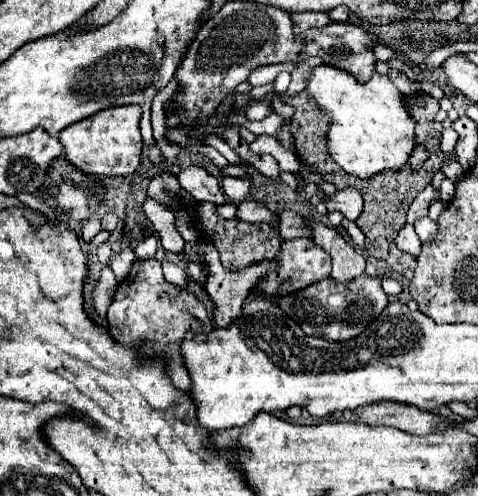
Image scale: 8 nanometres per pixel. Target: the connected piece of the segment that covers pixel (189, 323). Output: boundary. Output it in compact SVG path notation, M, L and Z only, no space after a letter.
M158 259L134 261L128 277L120 283L106 317L108 331L116 341L138 347L148 357L166 357L166 369L170 371L174 385L182 391L190 389L190 375L186 371L186 365L182 365L182 353L176 349L176 343L182 343L186 331L210 333L214 327L204 303L196 299L196 295L164 279L162 263Z

